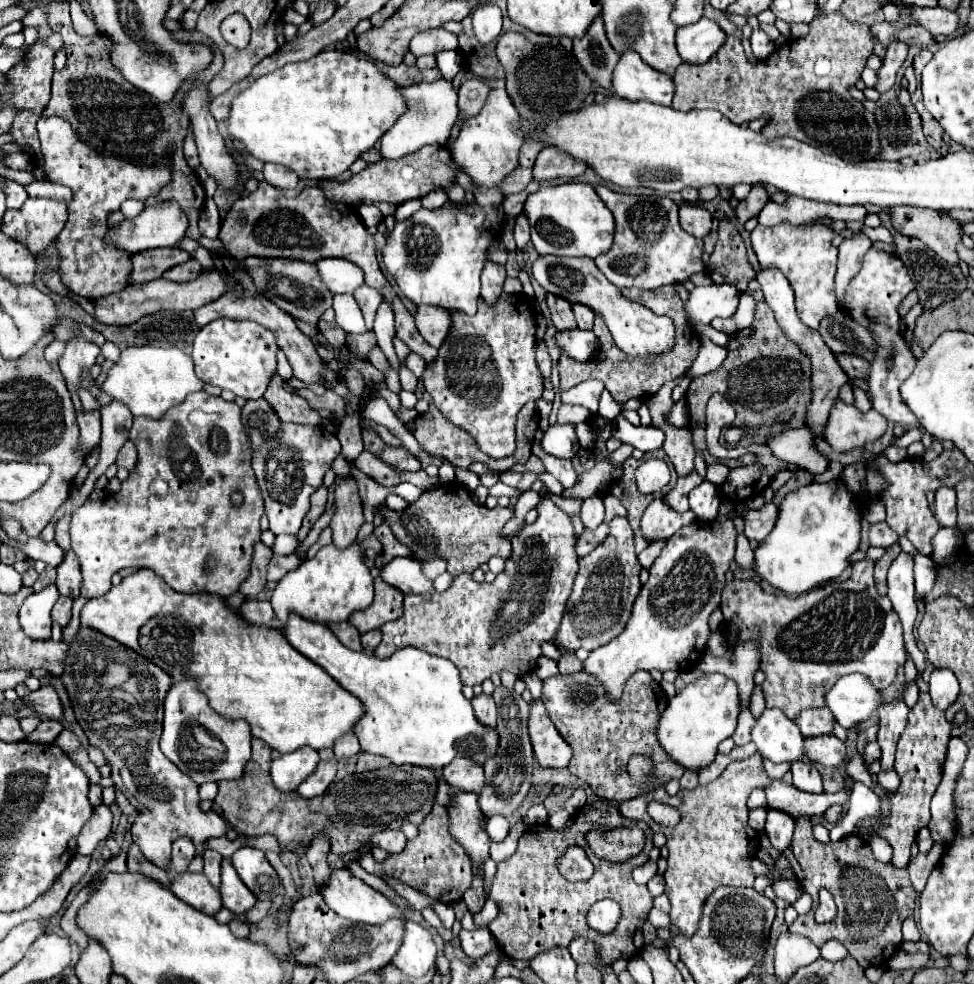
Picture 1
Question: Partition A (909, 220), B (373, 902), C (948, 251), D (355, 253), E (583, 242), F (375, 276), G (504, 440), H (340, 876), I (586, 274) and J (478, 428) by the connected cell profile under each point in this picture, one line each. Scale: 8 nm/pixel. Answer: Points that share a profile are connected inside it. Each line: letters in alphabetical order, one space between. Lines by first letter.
A C
B H
D F
E
G J
I

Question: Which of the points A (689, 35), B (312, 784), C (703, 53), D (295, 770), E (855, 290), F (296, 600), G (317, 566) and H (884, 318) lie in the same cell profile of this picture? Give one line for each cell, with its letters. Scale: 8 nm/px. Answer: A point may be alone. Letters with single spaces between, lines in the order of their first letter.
A C
B
D
E H
F G

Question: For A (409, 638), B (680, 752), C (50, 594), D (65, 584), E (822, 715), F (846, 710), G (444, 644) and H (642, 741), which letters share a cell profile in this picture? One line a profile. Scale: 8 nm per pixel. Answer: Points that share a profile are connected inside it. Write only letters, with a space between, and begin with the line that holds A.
A G
B
C
D
E
F
H

